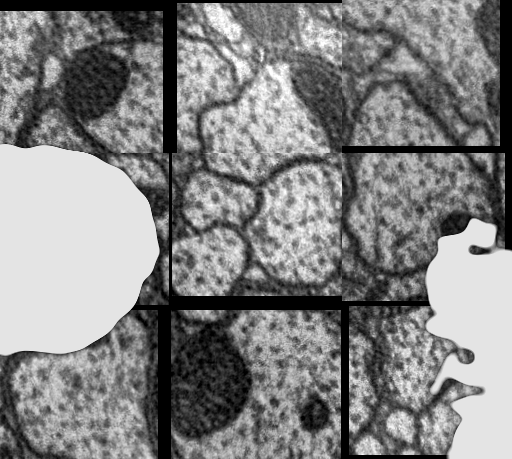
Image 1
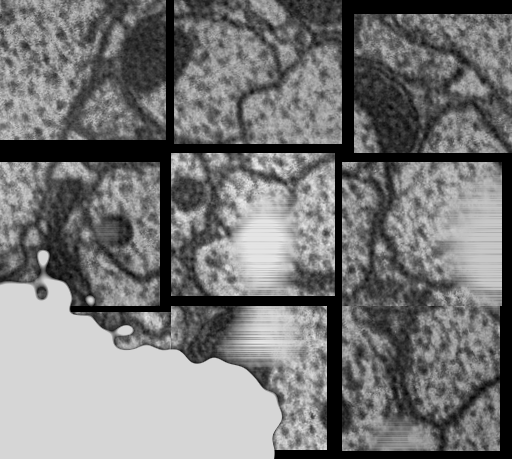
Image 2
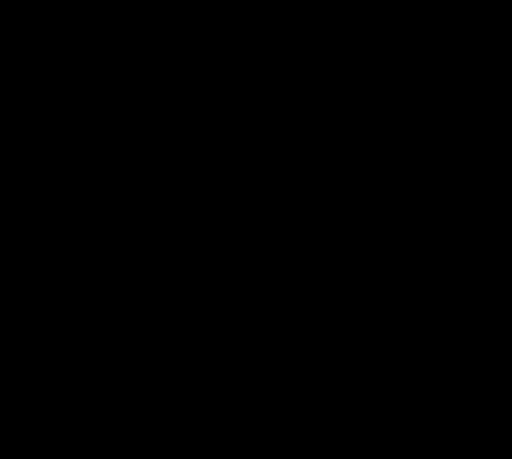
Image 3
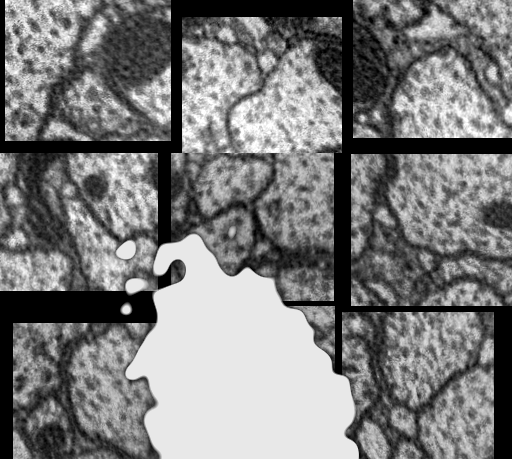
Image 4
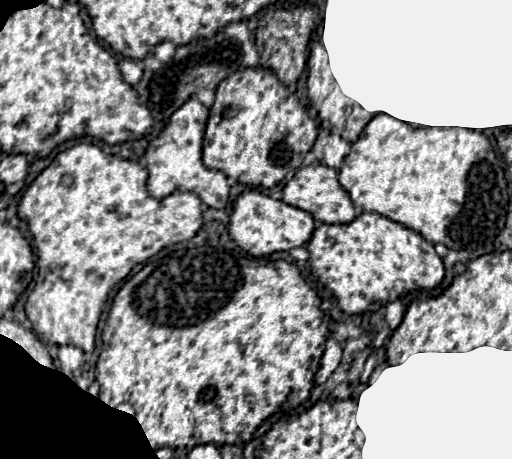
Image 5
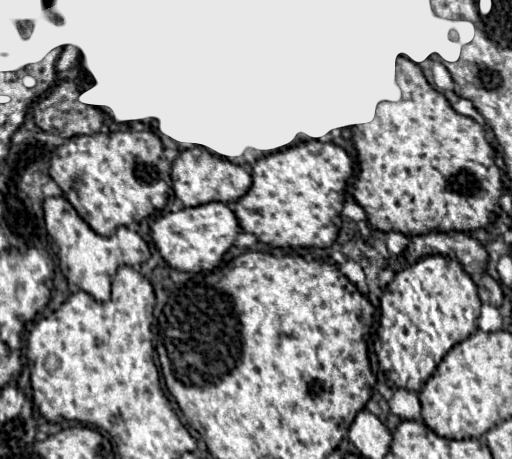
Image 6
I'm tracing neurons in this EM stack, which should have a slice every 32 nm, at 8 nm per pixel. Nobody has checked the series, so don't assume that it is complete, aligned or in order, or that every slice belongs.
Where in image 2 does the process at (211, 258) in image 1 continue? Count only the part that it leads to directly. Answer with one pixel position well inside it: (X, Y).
(231, 269)

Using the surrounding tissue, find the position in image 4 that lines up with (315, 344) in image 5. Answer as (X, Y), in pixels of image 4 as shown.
(365, 295)

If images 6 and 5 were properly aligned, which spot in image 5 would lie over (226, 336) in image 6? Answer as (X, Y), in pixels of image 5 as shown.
(205, 305)

